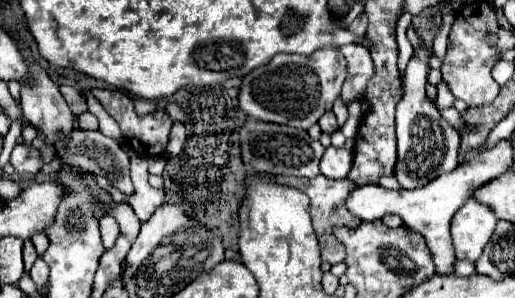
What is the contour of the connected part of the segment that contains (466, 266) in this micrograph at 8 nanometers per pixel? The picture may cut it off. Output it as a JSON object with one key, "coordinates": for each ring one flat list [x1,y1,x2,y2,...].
{"coordinates":[[460,260,454,266,454,275,467,277,476,273,475,264,469,260]]}

